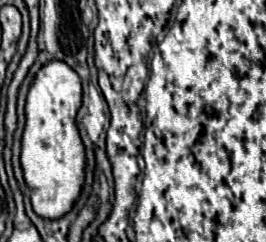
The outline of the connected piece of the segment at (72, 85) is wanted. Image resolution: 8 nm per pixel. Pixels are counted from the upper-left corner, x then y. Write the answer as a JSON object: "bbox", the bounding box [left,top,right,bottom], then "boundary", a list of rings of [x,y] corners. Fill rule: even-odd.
{"bbox":[20,61,84,219],"boundary":[[[48,61],[36,73],[26,95],[26,127],[22,133],[20,163],[34,213],[58,219],[68,213],[84,183],[84,145],[76,127],[76,111],[82,103],[82,85],[76,71],[64,61]]]}

